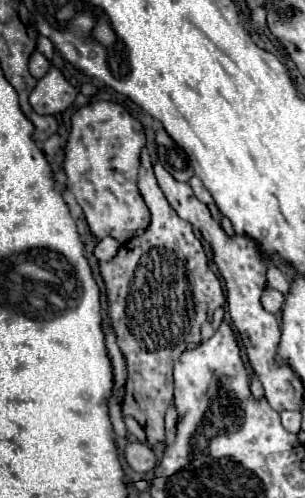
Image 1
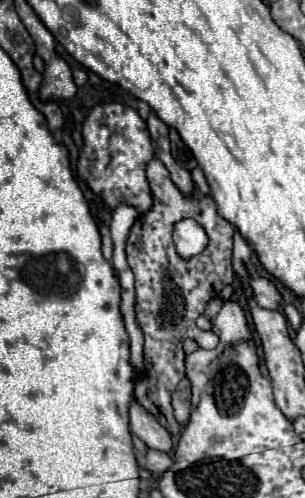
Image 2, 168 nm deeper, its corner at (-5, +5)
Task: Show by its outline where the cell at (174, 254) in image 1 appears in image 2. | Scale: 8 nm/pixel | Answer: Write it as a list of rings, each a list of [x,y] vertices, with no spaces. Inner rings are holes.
[[[153,159],[147,165],[147,179],[153,191],[153,207],[147,213],[139,215],[127,237],[127,261],[131,271],[135,273],[137,289],[137,321],[145,333],[145,353],[151,363],[151,369],[137,379],[135,399],[153,417],[157,417],[157,421],[173,437],[177,437],[181,433],[181,425],[173,417],[171,391],[185,377],[183,341],[185,337],[193,341],[219,339],[211,331],[201,331],[195,325],[195,319],[203,315],[207,301],[225,287],[225,279],[227,285],[233,281],[231,249],[235,229],[223,217],[219,217],[217,205],[209,195],[189,197],[181,193],[159,159]],[[183,217],[199,221],[209,235],[209,245],[205,247],[205,251],[199,257],[191,257],[187,261],[183,261],[171,245],[171,225],[175,225],[175,221],[181,221]]]

